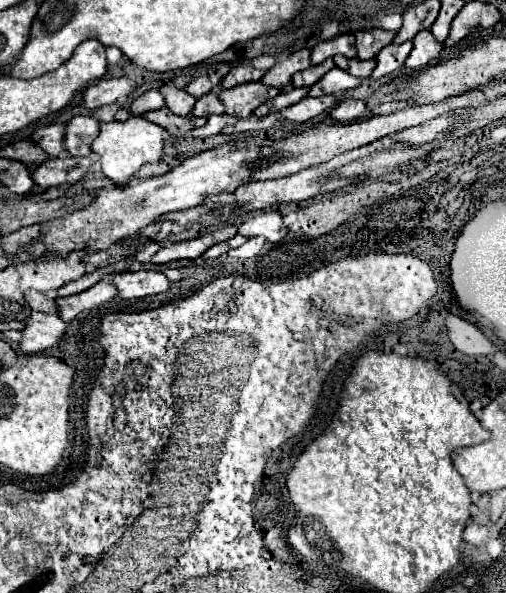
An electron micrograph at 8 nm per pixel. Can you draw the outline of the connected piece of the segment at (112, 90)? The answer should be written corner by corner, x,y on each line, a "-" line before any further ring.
127,77
103,79
85,89
85,107
95,109
107,103
117,103
119,99
129,97
131,91
133,91
133,81

